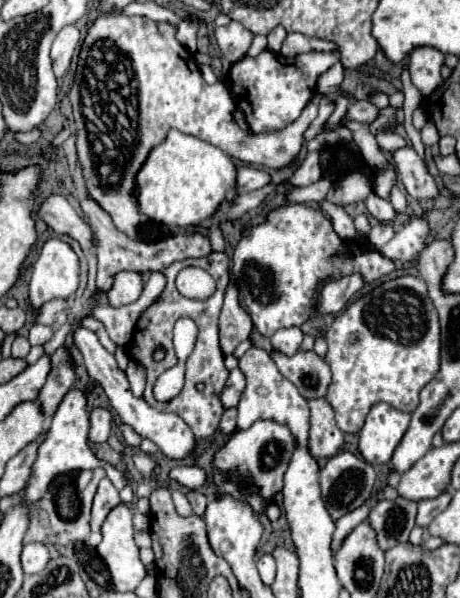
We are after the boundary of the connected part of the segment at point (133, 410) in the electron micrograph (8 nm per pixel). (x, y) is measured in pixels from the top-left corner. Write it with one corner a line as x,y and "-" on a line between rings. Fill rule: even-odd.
77,328
75,334
73,334
73,338
75,338
75,344
79,346
79,350
81,350
83,358
85,358
85,366
87,366
89,376
103,386
103,390
105,390
105,394
107,394
107,398
109,398
109,404
111,404
113,410
119,414
121,422
129,424
129,426
131,426
137,434
141,434
143,438
153,440
153,442
159,446
159,450
161,450
167,458
171,458
171,460
183,460
183,458
187,458
187,456
193,454
193,450
195,450
195,438
193,438
193,432
189,430
189,426
181,420
181,416
179,416
179,414
157,412
157,410
151,408
143,398
135,398
135,396
131,394
129,382
127,382
127,378
125,378
125,372
117,366
113,354
107,352
107,350
101,346
101,342
99,342
97,336
95,336
95,332
91,332
91,330
87,330
87,328

